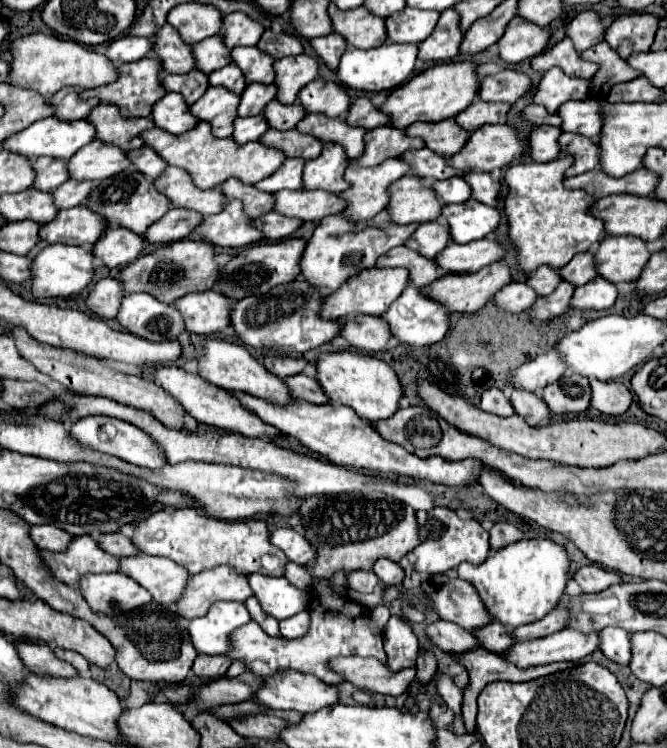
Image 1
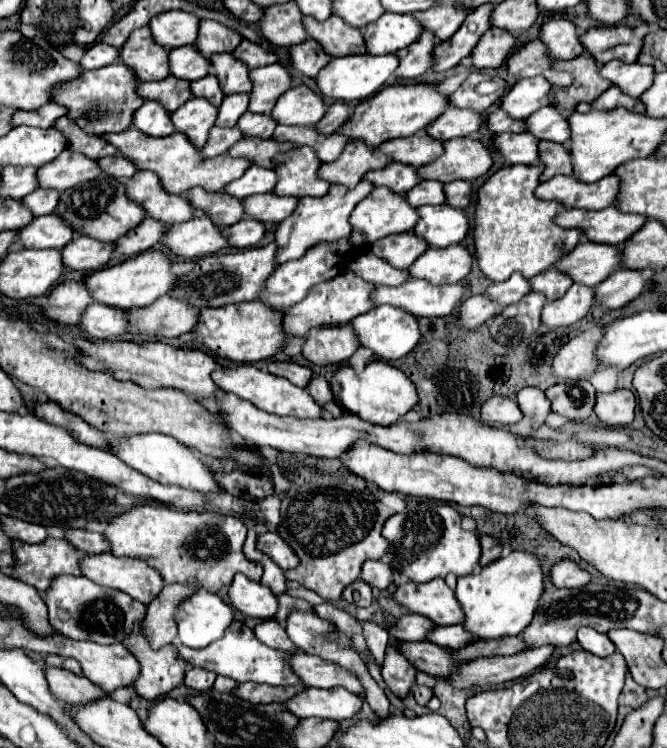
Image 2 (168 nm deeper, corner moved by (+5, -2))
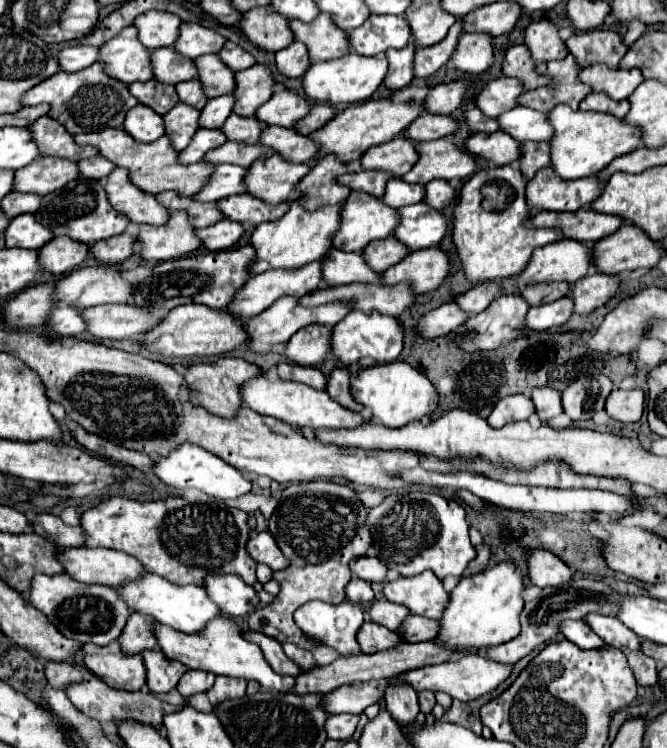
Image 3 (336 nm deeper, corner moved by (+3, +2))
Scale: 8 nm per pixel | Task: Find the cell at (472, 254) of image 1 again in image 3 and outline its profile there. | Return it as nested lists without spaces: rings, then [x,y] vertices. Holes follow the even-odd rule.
[[[426,248],[426,250],[414,250],[414,254],[408,254],[398,264],[390,266],[382,280],[384,284],[400,284],[410,282],[414,286],[416,294],[426,294],[436,290],[450,272],[450,256],[448,252],[440,248]]]

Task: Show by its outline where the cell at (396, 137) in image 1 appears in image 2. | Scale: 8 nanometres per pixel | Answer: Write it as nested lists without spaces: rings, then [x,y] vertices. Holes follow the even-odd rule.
[[[348,142],[344,152],[328,164],[322,164],[318,170],[318,178],[330,184],[342,184],[352,190],[366,172],[380,170],[388,164],[388,156],[376,154],[374,148],[364,146],[364,142]]]

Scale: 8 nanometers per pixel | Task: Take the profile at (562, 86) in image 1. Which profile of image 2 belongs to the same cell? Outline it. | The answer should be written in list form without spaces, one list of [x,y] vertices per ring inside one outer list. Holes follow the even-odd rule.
[[[522,78],[510,88],[510,92],[502,96],[500,108],[510,118],[524,120],[538,108],[548,106],[552,90],[554,90],[552,84],[544,78]]]

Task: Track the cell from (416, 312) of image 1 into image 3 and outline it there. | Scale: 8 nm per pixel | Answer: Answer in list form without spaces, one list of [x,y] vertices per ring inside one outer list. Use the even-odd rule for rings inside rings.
[[[352,310],[344,320],[340,320],[334,326],[332,334],[332,354],[344,364],[356,362],[364,356],[374,358],[378,364],[394,362],[402,352],[402,346],[404,346],[404,326],[398,322],[398,318],[378,312],[362,314],[360,310]]]

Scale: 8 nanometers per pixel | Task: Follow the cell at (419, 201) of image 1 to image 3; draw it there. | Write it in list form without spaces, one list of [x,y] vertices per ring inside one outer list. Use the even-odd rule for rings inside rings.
[[[350,192],[342,208],[342,224],[334,236],[334,246],[346,252],[362,252],[372,240],[382,240],[394,234],[394,226],[398,226],[398,210],[384,206],[384,202],[372,194]]]

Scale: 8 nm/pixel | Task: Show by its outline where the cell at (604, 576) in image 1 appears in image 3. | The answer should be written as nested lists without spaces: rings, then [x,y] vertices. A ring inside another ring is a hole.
[[[532,550],[528,558],[530,580],[532,584],[546,588],[546,586],[562,586],[572,580],[574,570],[570,570],[558,556],[546,550]]]

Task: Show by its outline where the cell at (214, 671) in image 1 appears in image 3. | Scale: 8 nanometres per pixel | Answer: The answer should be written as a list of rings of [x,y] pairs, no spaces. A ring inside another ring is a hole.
[[[188,670],[180,682],[178,682],[178,692],[188,698],[192,694],[198,694],[198,692],[206,692],[210,690],[210,686],[214,684],[214,674],[210,672],[204,672],[204,670]]]

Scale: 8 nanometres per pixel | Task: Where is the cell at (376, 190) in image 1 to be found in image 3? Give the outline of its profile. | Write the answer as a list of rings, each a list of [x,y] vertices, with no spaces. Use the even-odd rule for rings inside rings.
[[[292,202],[288,214],[284,214],[280,220],[260,224],[250,238],[250,244],[256,248],[256,262],[252,262],[250,272],[260,274],[272,268],[300,268],[312,260],[322,258],[326,250],[332,248],[334,232],[340,228],[342,206],[344,204],[326,204],[310,212],[300,202]]]

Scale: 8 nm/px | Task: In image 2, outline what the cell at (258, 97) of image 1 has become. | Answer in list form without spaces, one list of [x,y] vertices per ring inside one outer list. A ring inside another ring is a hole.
[[[230,94],[222,100],[220,108],[218,108],[218,118],[216,118],[216,126],[222,128],[232,128],[236,126],[238,118],[246,112],[248,108],[248,94]]]

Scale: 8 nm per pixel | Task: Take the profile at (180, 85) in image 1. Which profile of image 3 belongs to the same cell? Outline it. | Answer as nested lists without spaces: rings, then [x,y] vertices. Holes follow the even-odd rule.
[[[154,78],[148,82],[130,84],[130,92],[138,98],[138,102],[150,106],[158,114],[166,114],[180,102],[176,86],[166,86],[166,84],[154,82]]]

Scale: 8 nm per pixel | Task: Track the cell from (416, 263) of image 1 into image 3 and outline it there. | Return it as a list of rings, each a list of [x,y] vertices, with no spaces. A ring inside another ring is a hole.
[[[338,248],[328,250],[322,266],[322,282],[330,286],[352,284],[352,282],[382,282],[382,274],[370,270],[360,252],[342,252]]]

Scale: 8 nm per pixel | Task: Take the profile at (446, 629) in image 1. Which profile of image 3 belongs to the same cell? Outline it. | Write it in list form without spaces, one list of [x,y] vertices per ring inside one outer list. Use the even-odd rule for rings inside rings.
[[[374,602],[370,606],[370,618],[372,622],[386,626],[388,630],[400,630],[402,622],[410,616],[406,606],[398,606],[392,602]]]

